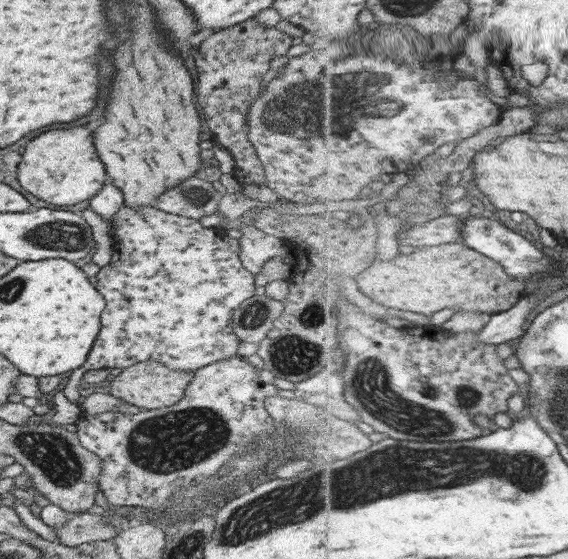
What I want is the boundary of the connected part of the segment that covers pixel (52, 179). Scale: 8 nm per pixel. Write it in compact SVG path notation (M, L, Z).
M71 127L47 131L25 143L16 165L19 185L31 195L54 206L70 206L89 199L107 181L104 165L92 144L91 129Z

